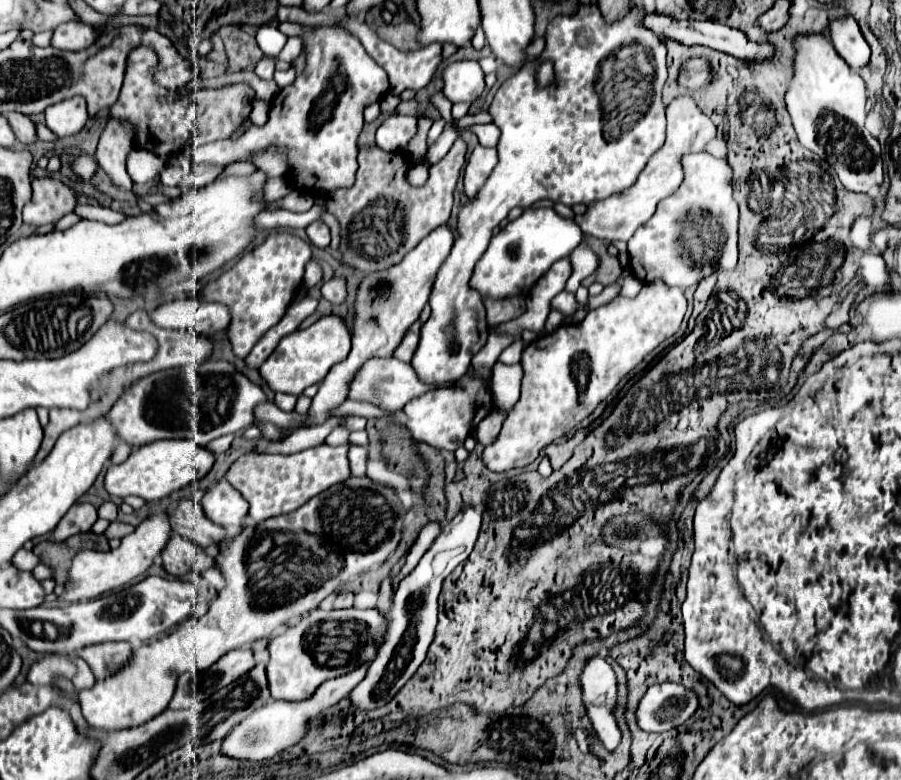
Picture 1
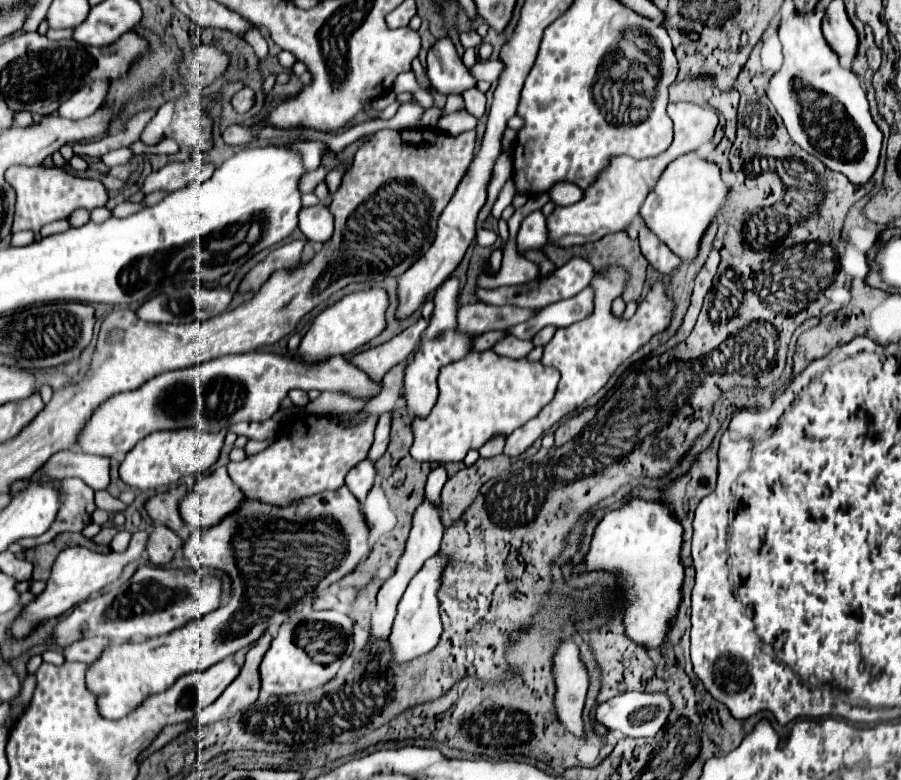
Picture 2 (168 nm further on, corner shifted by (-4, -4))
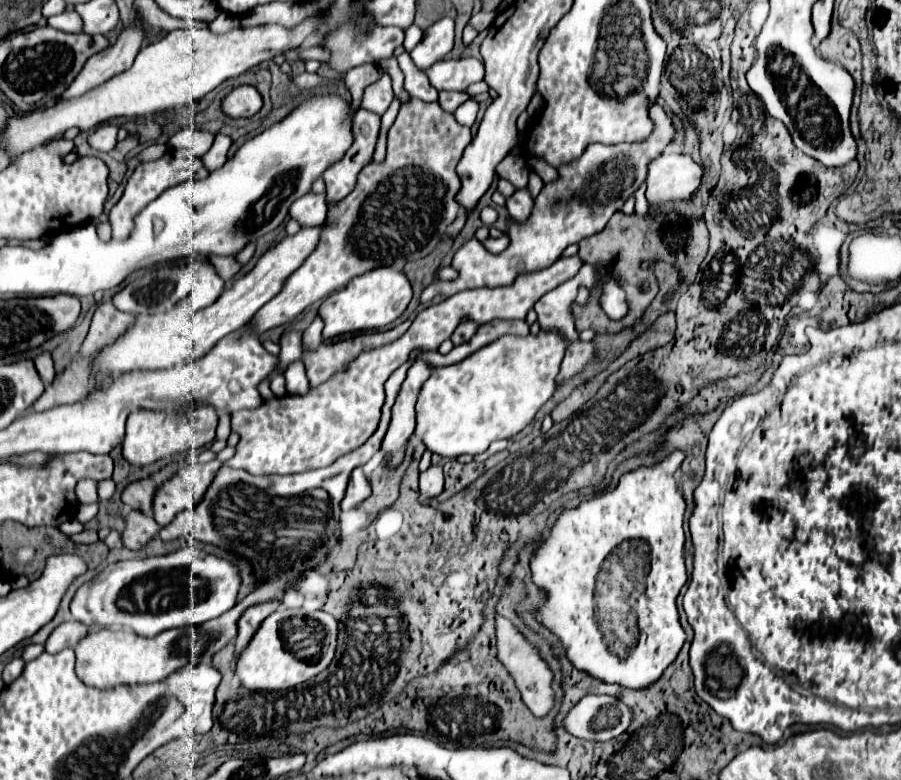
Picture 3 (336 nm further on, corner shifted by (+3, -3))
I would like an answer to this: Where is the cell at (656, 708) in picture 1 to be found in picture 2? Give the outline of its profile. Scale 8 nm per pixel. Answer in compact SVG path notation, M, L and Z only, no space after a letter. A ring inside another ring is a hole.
M625 692L625 694L613 696L607 702L599 704L595 708L595 722L599 726L605 726L609 732L617 732L617 734L623 734L623 736L633 736L633 738L641 738L641 736L651 738L663 728L669 712L671 712L671 702L665 694Z

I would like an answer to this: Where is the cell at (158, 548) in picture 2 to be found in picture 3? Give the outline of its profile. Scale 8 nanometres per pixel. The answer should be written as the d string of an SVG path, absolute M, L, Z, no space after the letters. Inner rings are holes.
M130 511L126 517L126 527L122 531L122 543L128 549L142 549L148 541L160 533L160 525L154 523L154 517L148 517L140 511Z

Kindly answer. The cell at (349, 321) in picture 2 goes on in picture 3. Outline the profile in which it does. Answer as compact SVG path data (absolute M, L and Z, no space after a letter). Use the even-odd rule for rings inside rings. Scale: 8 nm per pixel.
M380 267L376 271L370 271L368 275L360 275L352 279L342 291L332 293L320 305L318 315L324 321L322 337L324 341L334 341L344 333L366 333L366 331L382 329L402 315L410 299L412 299L412 287L402 271Z

